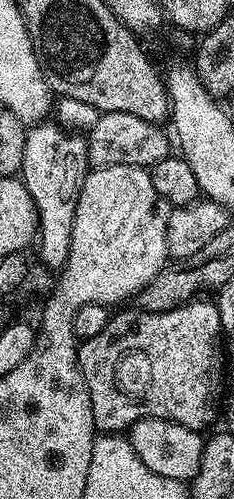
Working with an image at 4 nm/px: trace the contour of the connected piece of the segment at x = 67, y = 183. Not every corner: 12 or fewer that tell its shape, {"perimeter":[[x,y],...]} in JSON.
{"perimeter":[[38,123],[20,176],[37,208],[35,250],[60,271],[85,174],[84,136]]}

